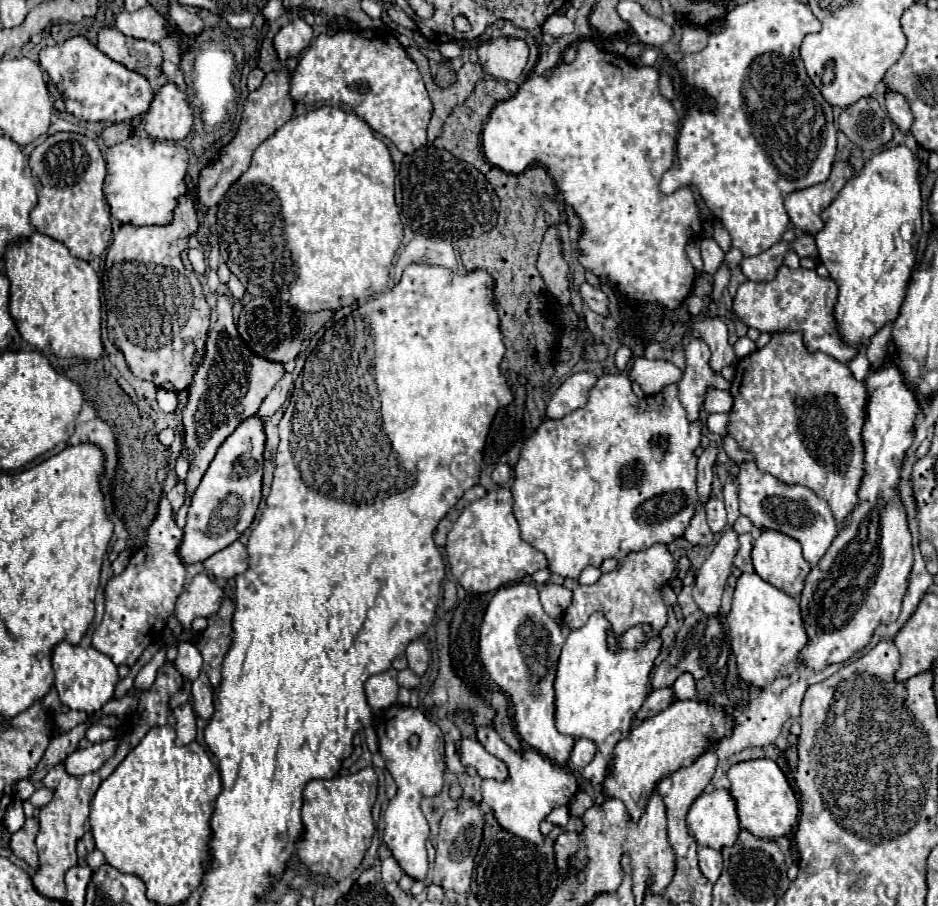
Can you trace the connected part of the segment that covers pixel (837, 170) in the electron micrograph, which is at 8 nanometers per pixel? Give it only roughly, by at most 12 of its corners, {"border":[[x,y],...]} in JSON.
{"border":[[834,162],[832,178],[790,192],[784,208],[804,232],[822,228],[820,212],[854,172]]}

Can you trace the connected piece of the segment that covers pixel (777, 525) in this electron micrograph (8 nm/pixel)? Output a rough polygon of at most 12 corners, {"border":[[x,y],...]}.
{"border":[[732,436],[740,512],[780,530],[816,566],[838,534],[828,502],[756,468]]}

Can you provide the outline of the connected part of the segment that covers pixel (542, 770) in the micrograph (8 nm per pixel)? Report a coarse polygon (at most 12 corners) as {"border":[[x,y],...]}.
{"border":[[494,726],[476,738],[508,768],[482,780],[502,828],[542,844],[538,828],[578,792],[574,774]]}

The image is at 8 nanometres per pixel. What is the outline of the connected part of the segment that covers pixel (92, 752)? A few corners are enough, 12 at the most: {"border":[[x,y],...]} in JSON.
{"border":[[118,740],[76,750],[64,760],[70,776],[98,770]]}

